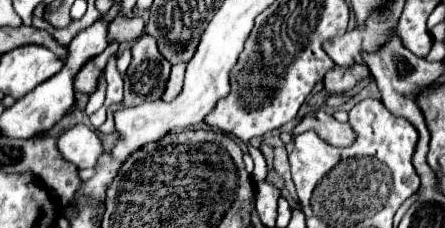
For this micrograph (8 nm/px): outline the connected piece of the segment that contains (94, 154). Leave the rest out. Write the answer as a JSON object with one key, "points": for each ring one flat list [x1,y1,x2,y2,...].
{"points":[[77,124,71,130,63,132,57,140,57,146,63,158,79,168,93,168,97,158,105,152,99,134,85,124]]}

